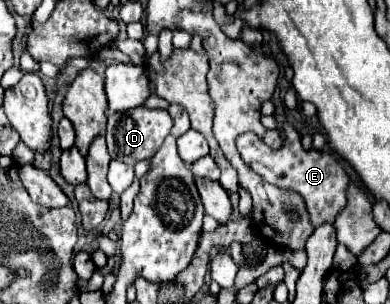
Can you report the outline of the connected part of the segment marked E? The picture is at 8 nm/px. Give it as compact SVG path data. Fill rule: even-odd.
M284 123L284 145L280 149L272 149L268 147L254 131L246 131L236 139L236 147L238 153L242 157L242 161L262 177L262 181L278 185L280 189L294 189L298 191L308 205L310 211L310 221L312 225L322 225L326 221L334 223L336 215L340 213L340 209L346 205L346 185L348 185L348 175L342 167L342 163L338 161L338 157L334 153L328 151L316 151L310 149L306 151L302 147L300 135L292 129L292 124Z

